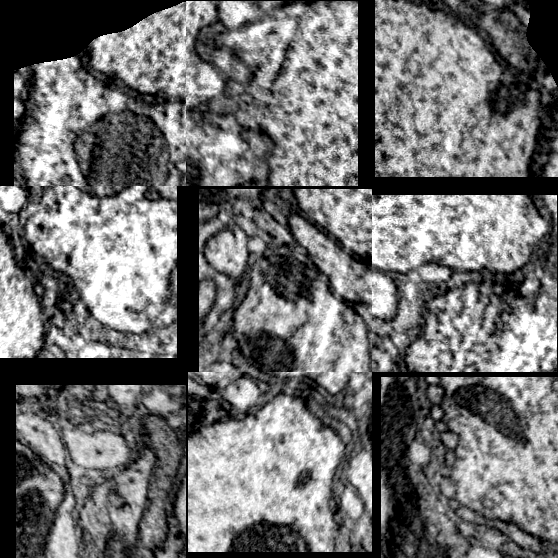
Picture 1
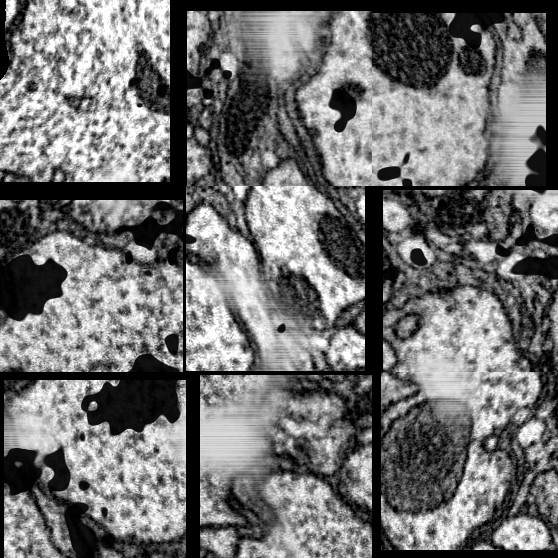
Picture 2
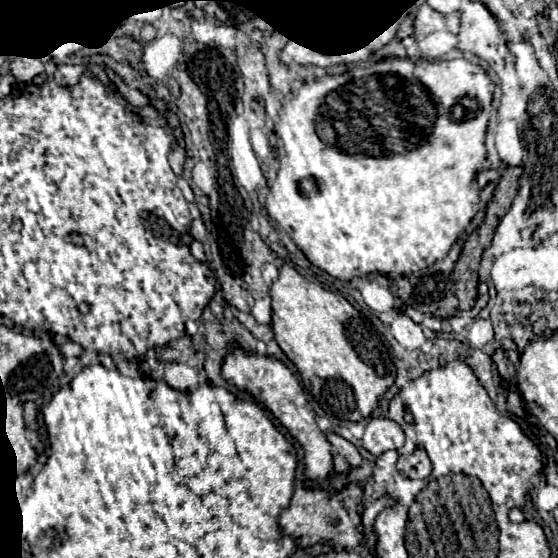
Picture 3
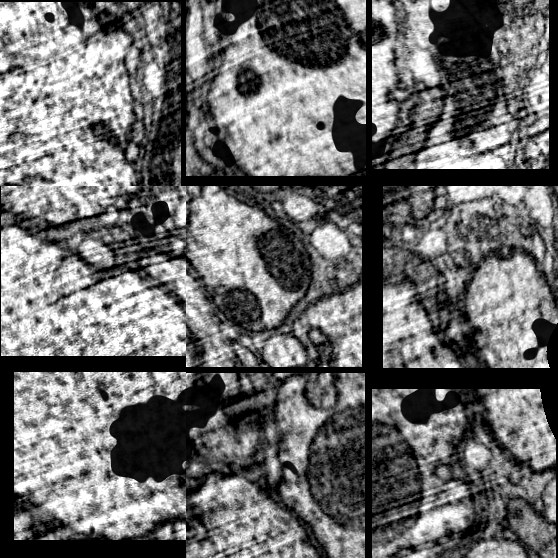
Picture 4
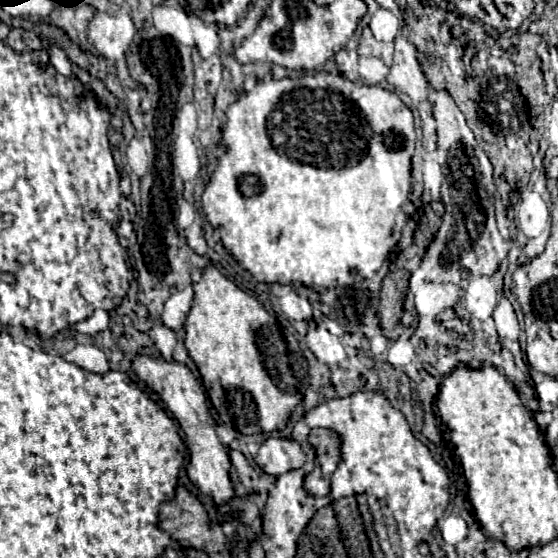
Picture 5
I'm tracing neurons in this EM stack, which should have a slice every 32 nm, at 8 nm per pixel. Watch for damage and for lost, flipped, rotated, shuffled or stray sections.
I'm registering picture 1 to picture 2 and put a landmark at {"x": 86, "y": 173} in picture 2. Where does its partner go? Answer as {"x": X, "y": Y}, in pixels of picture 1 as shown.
{"x": 507, "y": 318}

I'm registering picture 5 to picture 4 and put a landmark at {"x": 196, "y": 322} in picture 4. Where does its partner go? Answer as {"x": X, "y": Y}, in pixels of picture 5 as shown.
{"x": 190, "y": 420}

